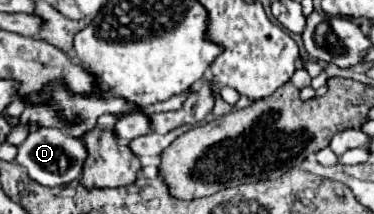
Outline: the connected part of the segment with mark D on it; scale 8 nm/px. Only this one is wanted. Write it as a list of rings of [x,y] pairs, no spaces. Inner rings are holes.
[[[39,128],[37,132],[31,132],[27,140],[19,146],[17,164],[25,166],[29,176],[35,182],[43,186],[61,186],[61,184],[69,184],[71,180],[81,178],[85,158],[87,158],[87,150],[81,138],[73,138],[57,128]]]

